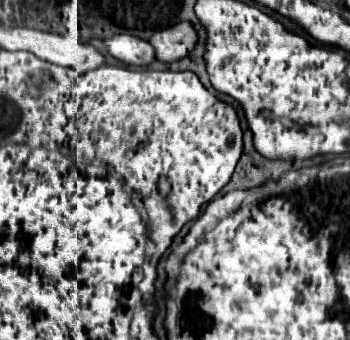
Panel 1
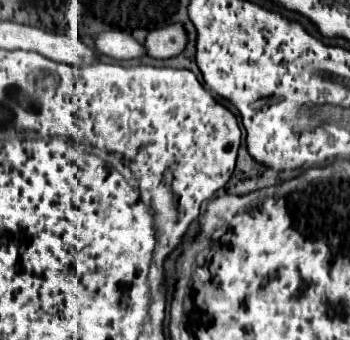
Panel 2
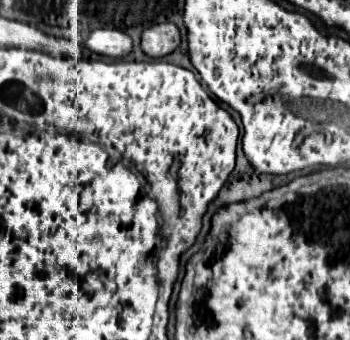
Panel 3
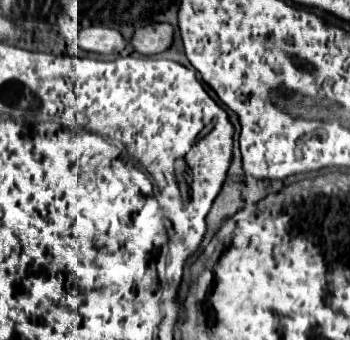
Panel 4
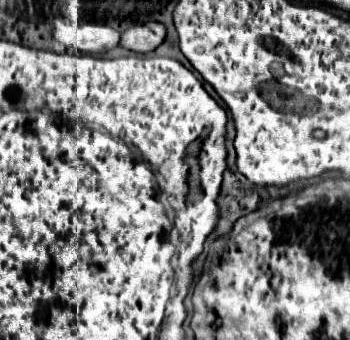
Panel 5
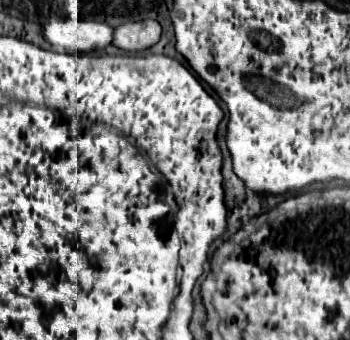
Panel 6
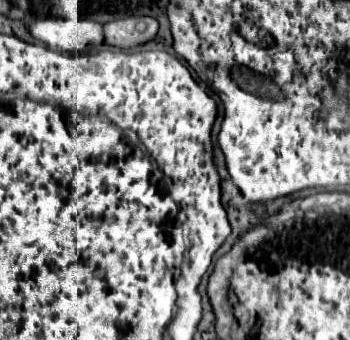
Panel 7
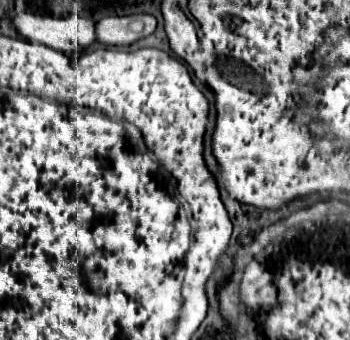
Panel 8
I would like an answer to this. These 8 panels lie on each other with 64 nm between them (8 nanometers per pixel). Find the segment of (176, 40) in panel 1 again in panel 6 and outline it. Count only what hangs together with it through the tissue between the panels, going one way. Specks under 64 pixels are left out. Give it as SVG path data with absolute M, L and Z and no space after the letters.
M156 20L124 22L114 28L112 44L122 50L146 50L160 38L160 24Z

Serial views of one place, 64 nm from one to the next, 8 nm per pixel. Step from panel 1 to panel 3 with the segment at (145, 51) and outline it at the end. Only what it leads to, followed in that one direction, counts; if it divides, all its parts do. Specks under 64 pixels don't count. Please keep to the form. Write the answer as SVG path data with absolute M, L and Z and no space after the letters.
M100 28L100 30L92 30L88 34L88 38L84 40L84 46L90 52L120 58L132 50L132 40L130 40L130 36L126 36L124 32L120 32L116 28Z

